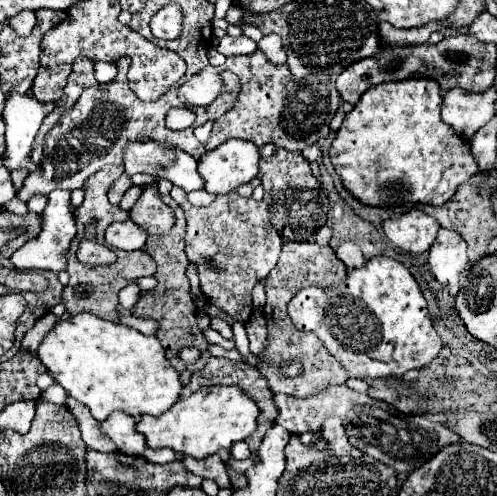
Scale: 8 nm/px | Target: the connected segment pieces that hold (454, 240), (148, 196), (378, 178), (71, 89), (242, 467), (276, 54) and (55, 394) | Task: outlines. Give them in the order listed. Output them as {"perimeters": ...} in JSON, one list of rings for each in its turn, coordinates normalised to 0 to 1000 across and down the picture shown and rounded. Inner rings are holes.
{"perimeters":[[[[885,462],[873,494],[861,510],[861,530],[869,550],[881,558],[881,567],[901,571],[913,558],[913,571],[926,558],[926,542],[942,542],[942,518],[938,518],[938,490],[934,482],[905,462]]],[[[310,369],[294,373],[290,389],[262,425],[262,442],[282,454],[298,474],[334,474],[350,450],[346,421],[326,409],[318,377]]],[[[813,159],[813,163],[789,163],[789,167],[769,167],[765,175],[748,175],[740,179],[728,196],[724,196],[724,208],[712,212],[712,220],[696,232],[676,280],[668,284],[668,296],[664,296],[664,325],[676,341],[676,349],[688,357],[692,365],[692,377],[716,397],[724,401],[728,409],[736,413],[757,413],[757,417],[781,417],[781,409],[865,409],[865,413],[889,413],[893,405],[901,405],[926,369],[942,365],[954,349],[958,349],[958,325],[950,321],[946,313],[946,296],[942,296],[942,284],[938,280],[926,280],[926,272],[918,272],[918,264],[909,264],[909,256],[901,256],[901,248],[893,248],[885,240],[885,216],[889,216],[889,183],[885,183],[885,171],[873,163],[873,159]]],[[[153,119],[145,151],[137,155],[137,171],[129,175],[125,208],[133,208],[133,216],[145,216],[157,204],[165,179],[181,171],[197,171],[197,163],[189,159],[189,127],[181,119]]],[[[505,917],[499,925],[493,927],[473,927],[471,923],[461,923],[457,929],[459,938],[467,942],[477,954],[487,956],[493,952],[501,942],[509,940],[517,933],[517,919]]],[[[531,71],[527,83],[519,87],[519,95],[531,103],[531,111],[547,123],[547,127],[571,127],[575,123],[575,107],[571,107],[571,95],[567,95],[567,83],[563,75],[555,71]]],[[[109,772],[109,776],[101,776],[97,784],[89,784],[72,808],[97,808],[97,813],[129,813],[129,784],[125,784],[117,772]]]]}

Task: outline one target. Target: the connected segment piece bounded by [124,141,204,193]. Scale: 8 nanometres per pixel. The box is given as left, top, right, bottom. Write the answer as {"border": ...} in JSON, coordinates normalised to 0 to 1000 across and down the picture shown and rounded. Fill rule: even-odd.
{"border":[[[262,288],[249,304],[254,353],[298,349],[314,361],[342,361],[350,373],[366,377],[374,389],[410,381],[410,361],[398,349],[398,325],[350,296],[326,296],[310,288]]]}

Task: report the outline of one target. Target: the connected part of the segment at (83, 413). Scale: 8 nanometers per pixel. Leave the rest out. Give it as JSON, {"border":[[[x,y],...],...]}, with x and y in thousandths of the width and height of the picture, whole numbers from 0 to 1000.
{"border":[[[137,796],[137,821],[141,821],[141,829],[149,833],[149,845],[157,849],[157,861],[161,861],[161,873],[165,873],[169,893],[173,893],[181,905],[189,905],[189,909],[213,909],[213,913],[217,913],[217,909],[233,909],[233,897],[225,893],[225,885],[217,885],[217,881],[205,873],[201,849],[185,845],[181,829],[177,829],[165,813],[157,813],[153,804],[145,804],[145,800]]]}

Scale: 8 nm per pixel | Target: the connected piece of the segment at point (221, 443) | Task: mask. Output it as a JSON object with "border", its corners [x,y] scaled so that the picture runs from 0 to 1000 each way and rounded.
{"border":[[[427,776],[406,780],[374,804],[354,808],[326,837],[290,837],[274,853],[274,865],[294,881],[298,901],[342,901],[366,917],[386,917],[406,925],[414,917],[459,909],[471,893],[491,889],[507,869],[515,869],[515,853],[523,841],[523,821],[499,792],[483,788],[483,780],[467,776]]]}

